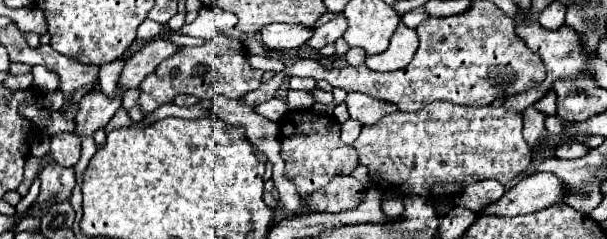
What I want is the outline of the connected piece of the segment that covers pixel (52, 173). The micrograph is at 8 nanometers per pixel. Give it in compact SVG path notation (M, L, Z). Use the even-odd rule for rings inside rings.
M55 162L47 164L39 172L39 180L41 180L41 192L39 192L37 200L27 210L27 214L33 216L33 218L43 218L45 212L53 204L71 200L71 192L77 184L75 182L75 170L73 168L63 168Z

